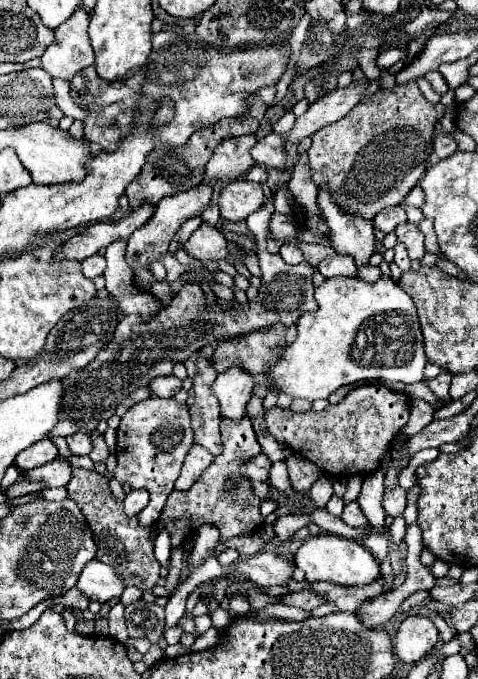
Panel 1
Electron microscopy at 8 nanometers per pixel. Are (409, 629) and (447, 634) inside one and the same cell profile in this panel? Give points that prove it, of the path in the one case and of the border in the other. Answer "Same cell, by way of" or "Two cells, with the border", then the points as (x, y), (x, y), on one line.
Two cells, with the border (414, 613), (418, 616), (429, 617), (430, 619), (432, 619), (434, 625), (436, 625), (439, 631), (440, 638)

